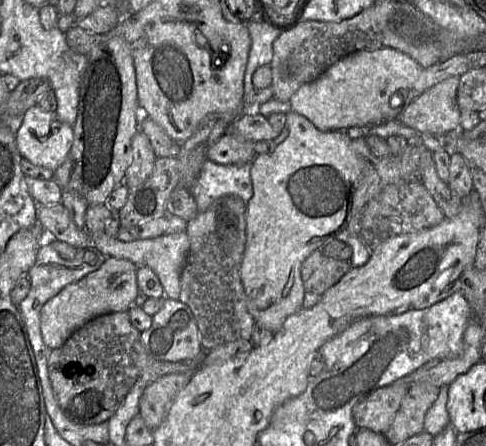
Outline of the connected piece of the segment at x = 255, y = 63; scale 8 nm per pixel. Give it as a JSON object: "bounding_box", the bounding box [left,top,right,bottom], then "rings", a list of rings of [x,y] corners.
{"bounding_box":[244,19,280,111],"rings":[[[260,19],[247,21],[246,26],[251,38],[251,47],[244,74],[245,111],[249,110],[252,106],[256,92],[252,83],[253,73],[257,68],[271,63],[273,57],[273,42],[280,34],[277,29]]]}

